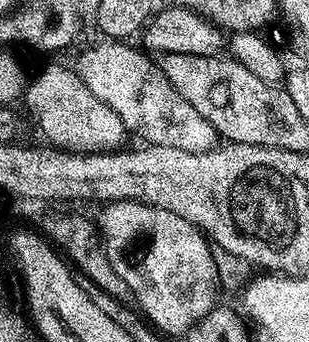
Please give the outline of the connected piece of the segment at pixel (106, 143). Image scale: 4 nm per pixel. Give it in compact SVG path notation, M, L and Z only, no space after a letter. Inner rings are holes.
M47 64L36 76L30 77L25 89L27 108L35 112L39 128L56 148L73 152L101 152L119 150L123 139L129 136L128 128L121 118L105 102L101 102L84 86L82 80L70 67L63 64Z

